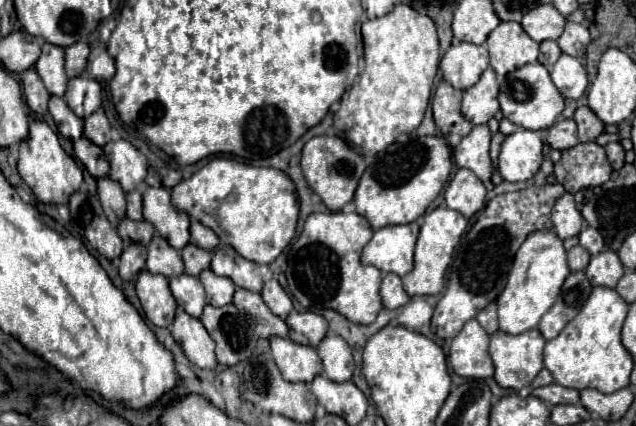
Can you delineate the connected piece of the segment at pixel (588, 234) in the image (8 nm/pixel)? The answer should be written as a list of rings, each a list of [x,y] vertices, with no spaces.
[[[585,227],[581,233],[579,233],[579,243],[591,253],[599,253],[603,247],[605,247],[605,241],[603,241],[603,235],[595,229],[595,227]]]

